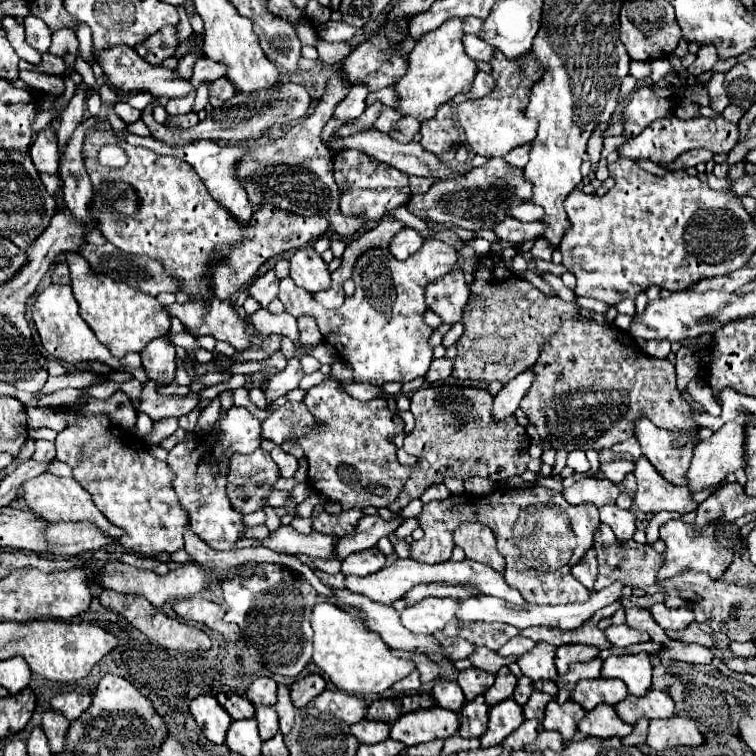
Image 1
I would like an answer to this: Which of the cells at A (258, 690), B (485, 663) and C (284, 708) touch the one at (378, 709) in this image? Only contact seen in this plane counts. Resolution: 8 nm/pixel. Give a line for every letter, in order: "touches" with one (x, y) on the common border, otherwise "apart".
A: apart
B: apart
C: apart

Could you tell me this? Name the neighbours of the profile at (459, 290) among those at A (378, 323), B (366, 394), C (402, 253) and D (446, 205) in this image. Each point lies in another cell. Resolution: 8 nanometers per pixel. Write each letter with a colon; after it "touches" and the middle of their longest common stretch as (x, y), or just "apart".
A: touches (429, 284)
B: apart
C: apart
D: apart

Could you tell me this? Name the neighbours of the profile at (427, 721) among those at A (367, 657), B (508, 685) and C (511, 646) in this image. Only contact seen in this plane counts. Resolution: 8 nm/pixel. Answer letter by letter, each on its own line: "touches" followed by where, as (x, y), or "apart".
A: apart
B: apart
C: apart

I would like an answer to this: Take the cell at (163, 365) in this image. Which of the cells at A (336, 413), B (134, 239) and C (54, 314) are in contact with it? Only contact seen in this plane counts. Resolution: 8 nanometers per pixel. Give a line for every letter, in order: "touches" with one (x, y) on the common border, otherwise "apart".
A: apart
B: apart
C: touches (144, 367)

